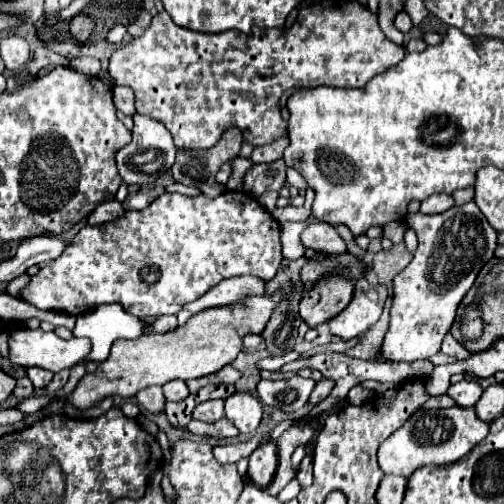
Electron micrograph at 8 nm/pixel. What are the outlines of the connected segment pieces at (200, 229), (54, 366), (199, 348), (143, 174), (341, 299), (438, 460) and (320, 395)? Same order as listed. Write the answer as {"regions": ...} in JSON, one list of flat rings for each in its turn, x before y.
{"regions":[[[226,190,216,198,164,192,140,212,124,212,124,216,102,226,84,226,62,256,42,266,16,298,42,310,58,310,72,316,80,316,88,312,88,308,96,308,96,304,120,304,138,318,178,314,184,304,198,300,224,278,252,274,268,282,276,276,282,262,280,248,280,224,246,192]],[[16,330,10,334,10,362,30,368,38,366,50,372,60,372,64,368,72,368,88,358,92,348,90,340,70,338,62,340,54,332,44,330]],[[280,294,276,296,256,296,256,298,248,298,244,304,234,304,234,306,222,306,222,308,210,308,204,310,200,314,194,314,184,326,178,326,172,332,166,334,144,334,140,338,134,340,116,340,116,344,110,350,108,360,100,362,98,368,94,370,94,374,86,374,78,386,74,388,72,394,64,396,64,398,54,398,46,408,42,408,44,416,54,416,54,414,64,414,64,404,72,404,78,410,88,410,94,404,98,404,100,400,108,398,108,396,122,396,122,398,134,398,136,392,148,388,148,386,164,386,170,380,190,380,190,378,202,378,208,374,218,372,220,368,224,368,226,364,230,364,236,354,242,350,242,336,246,334,260,334,278,302]],[[136,114,134,116,132,142,116,152,118,174,120,174,124,184,138,184,138,186,152,184,152,182,156,182,156,178,160,178,164,172,168,172,172,168,176,152,178,150,176,150,176,146,172,142,172,134,168,132,168,128,164,124,152,120,150,116]],[[328,276,328,280,320,280,316,288,308,288,308,292,304,292,300,302,300,318,310,328,318,328,348,306,352,292,352,280,344,280,344,276]],[[434,408,418,410,400,430,388,436,378,448,378,464,384,474,398,474,410,478,416,468,426,464,452,464,468,454,478,442,488,436,488,424,482,422,474,408]],[[322,378,320,382,316,382,316,388,312,390,312,396,310,396,310,404,318,404,318,402,322,402,328,394,330,394,330,390,334,388,334,384,332,384,332,380,326,380,326,378]]]}

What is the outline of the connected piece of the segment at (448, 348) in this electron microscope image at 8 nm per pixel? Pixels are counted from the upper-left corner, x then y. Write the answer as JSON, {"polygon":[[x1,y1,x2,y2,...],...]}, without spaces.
{"polygon":[[448,332,446,336,444,336,444,340,442,340,442,348,440,348,444,354,448,354,448,356,454,356,454,358,458,358,458,360,464,360,464,358,468,358,470,356,470,352]]}

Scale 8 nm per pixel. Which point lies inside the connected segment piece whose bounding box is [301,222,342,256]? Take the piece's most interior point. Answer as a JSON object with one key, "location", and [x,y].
{"location":[316,236]}

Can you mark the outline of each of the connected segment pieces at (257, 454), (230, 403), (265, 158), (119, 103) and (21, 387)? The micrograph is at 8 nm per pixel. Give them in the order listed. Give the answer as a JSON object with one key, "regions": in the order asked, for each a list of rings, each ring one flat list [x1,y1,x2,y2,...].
{"regions":[[[272,442,260,444,252,454,250,454,250,466,248,466,248,480,256,484,258,488,268,488,272,484,274,474,276,474,276,446]],[[234,392,226,398,226,418,242,432,252,434,262,420,262,404,248,392]],[[282,136,280,140,274,140,272,144,254,148,250,160,252,160,254,164,258,164,258,162,274,162,274,160,282,158,282,152,284,152,286,146,288,146,288,136]],[[116,86,114,88,114,104,120,112,128,114,128,116,134,116,136,114,136,108,134,108,134,92,126,86]],[[24,376,24,378,20,378,18,380,18,384,16,384,16,388,14,388,14,396,18,398,18,400,24,400,24,398,30,398,32,396,32,392,34,392,34,386,32,386,32,382]]]}

